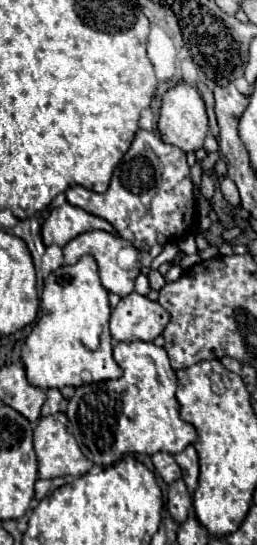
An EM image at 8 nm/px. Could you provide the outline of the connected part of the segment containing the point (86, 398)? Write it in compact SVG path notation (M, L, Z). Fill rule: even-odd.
M118 342L114 346L114 360L124 372L122 378L80 386L76 388L76 394L68 402L66 416L70 420L74 438L78 440L78 446L84 452L84 456L90 458L94 464L107 467L126 454L148 454L148 456L156 452L178 454L186 446L190 446L198 438L198 434L190 422L184 422L180 418L180 404L176 400L177 377L170 366L166 350L152 342Z

